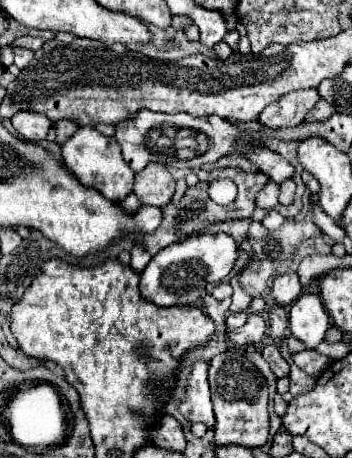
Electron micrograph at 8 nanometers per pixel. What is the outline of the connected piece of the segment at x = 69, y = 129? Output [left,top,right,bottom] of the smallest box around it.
[54,120,80,144]

